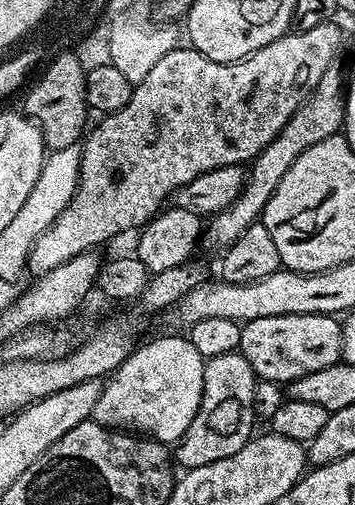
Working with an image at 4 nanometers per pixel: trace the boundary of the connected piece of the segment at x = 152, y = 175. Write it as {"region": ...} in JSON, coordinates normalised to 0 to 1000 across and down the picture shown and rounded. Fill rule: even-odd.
{"region":[[[913,42],[896,53],[873,53],[873,61],[814,61],[800,71],[772,77],[772,85],[715,101],[704,111],[679,117],[679,121],[606,121],[538,93],[521,93],[521,97],[499,93],[468,109],[456,109],[456,117],[445,117],[445,125],[434,125],[431,137],[423,139],[423,149],[411,149],[411,156],[380,162],[363,202],[327,224],[301,226],[285,238],[293,242],[262,263],[256,257],[234,273],[225,299],[225,356],[214,362],[208,386],[189,410],[172,422],[161,422],[152,442],[141,442],[141,450],[130,450],[130,457],[118,457],[118,465],[107,465],[101,475],[90,479],[90,495],[79,507],[73,527],[76,539],[82,543],[93,541],[93,550],[101,552],[127,549],[132,541],[152,537],[175,521],[208,513],[223,501],[268,495],[282,489],[270,485],[310,475],[313,469],[332,467],[335,461],[355,459],[358,453],[375,453],[375,457],[403,453],[442,422],[465,412],[468,400],[501,370],[535,362],[535,354],[558,354],[558,347],[580,347],[580,339],[603,339],[614,331],[637,331],[639,327],[685,329],[690,323],[718,319],[721,309],[777,273],[783,259],[794,259],[794,251],[806,251],[817,228],[828,228],[828,220],[839,220],[839,212],[856,202],[862,188],[873,188],[873,180],[896,164],[896,156],[907,156],[918,133],[941,127],[944,113],[935,111],[944,109],[946,95],[955,89],[955,53],[935,42]]]}

